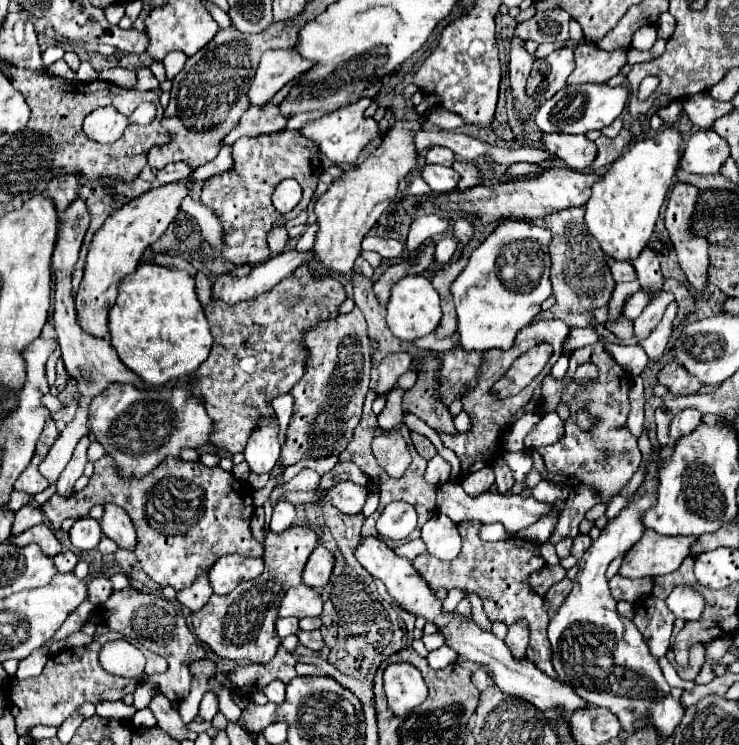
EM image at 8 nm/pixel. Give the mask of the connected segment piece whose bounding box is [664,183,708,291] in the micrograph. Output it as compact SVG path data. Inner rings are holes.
M676 183L674 189L672 189L672 193L670 193L670 197L668 197L664 221L666 221L666 231L670 235L670 241L672 241L674 249L676 249L678 263L680 263L684 275L688 277L688 281L698 291L702 291L704 285L708 283L708 279L706 279L706 271L708 271L708 247L706 245L708 243L706 243L706 239L702 239L702 235L694 235L692 227L690 227L690 219L692 219L698 195L700 195L700 191L696 187L686 185L686 183Z

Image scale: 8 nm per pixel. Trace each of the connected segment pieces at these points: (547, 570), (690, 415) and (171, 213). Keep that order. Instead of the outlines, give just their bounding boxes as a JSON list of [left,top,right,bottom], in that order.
[[526,565,566,595],[668,407,702,447],[76,179,190,337]]

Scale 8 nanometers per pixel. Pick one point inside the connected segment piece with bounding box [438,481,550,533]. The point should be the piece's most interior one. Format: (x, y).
(515, 512)

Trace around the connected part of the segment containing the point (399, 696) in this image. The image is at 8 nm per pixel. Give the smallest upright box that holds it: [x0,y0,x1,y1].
[384,663,428,717]

